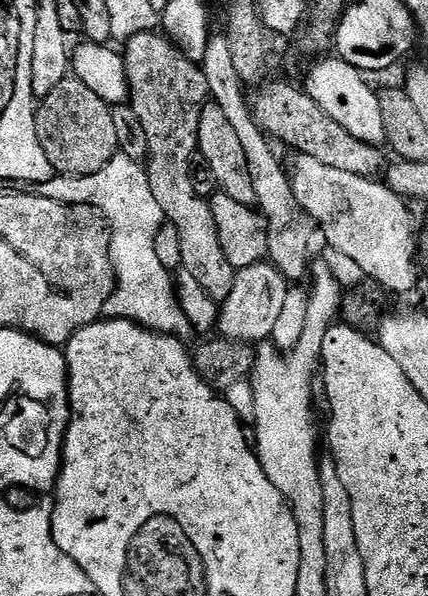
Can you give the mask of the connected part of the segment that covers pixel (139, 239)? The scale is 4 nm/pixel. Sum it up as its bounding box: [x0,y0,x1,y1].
[33,154,220,341]

